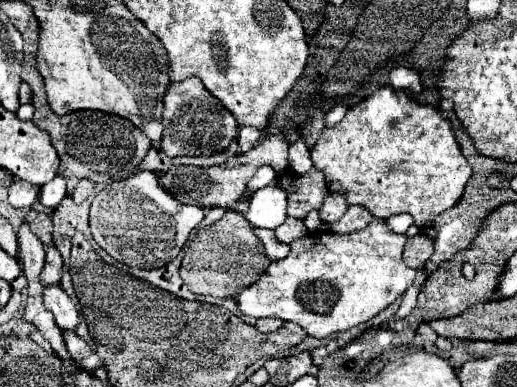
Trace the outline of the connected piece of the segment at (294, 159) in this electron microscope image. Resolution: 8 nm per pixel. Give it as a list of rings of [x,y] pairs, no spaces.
[[[300,137],[289,146],[289,172],[299,176],[305,174],[309,168],[313,168],[311,154],[304,139]]]

